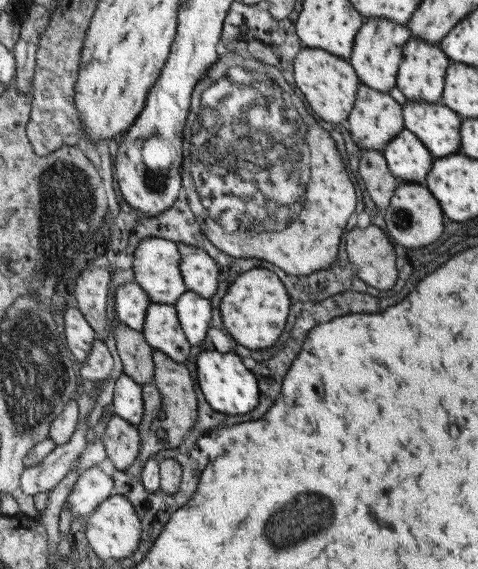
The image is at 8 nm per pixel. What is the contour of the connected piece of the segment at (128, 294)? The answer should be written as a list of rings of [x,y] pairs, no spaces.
[[[127,282],[117,288],[115,298],[117,316],[121,324],[135,331],[143,331],[145,314],[152,304],[149,296],[144,292],[139,283]]]

